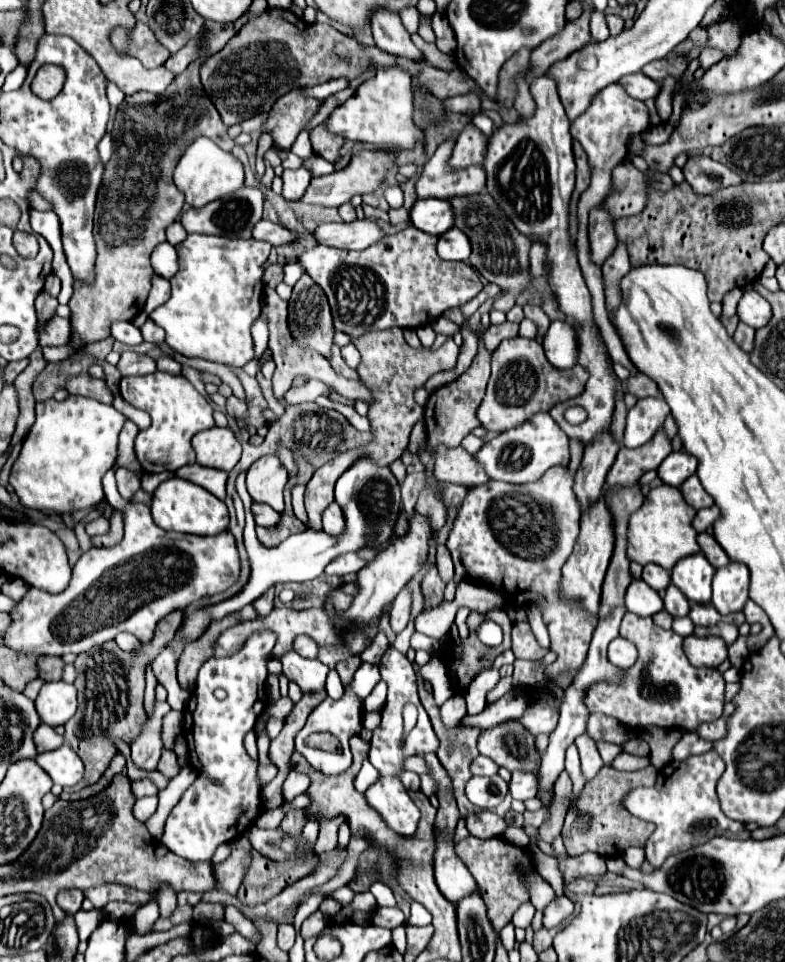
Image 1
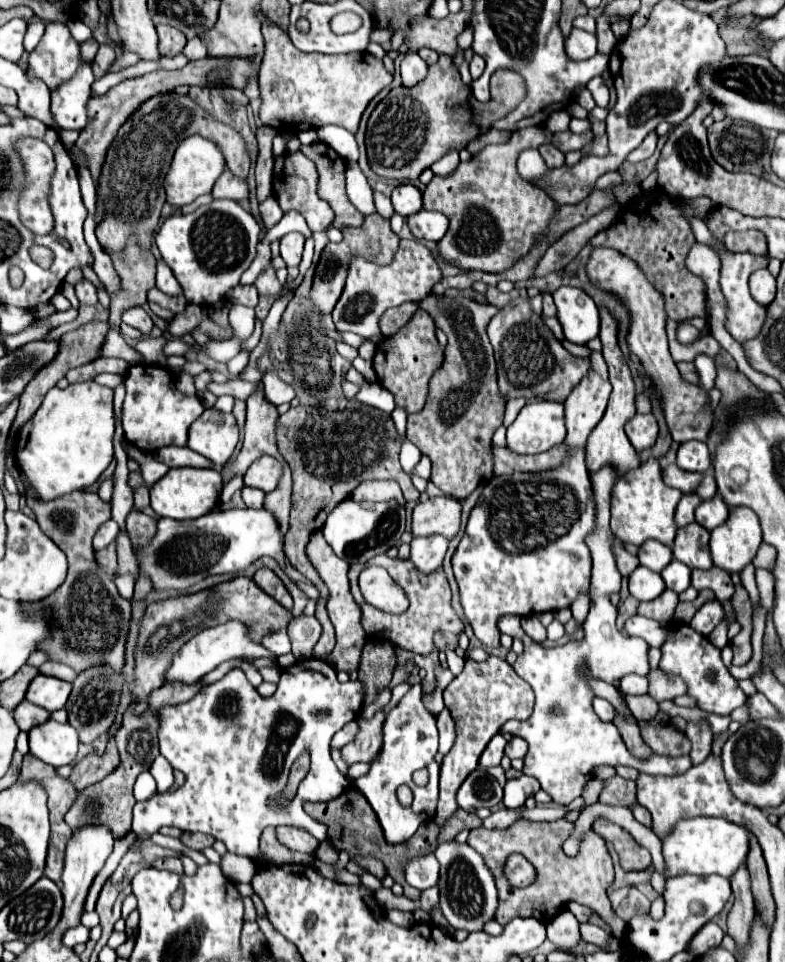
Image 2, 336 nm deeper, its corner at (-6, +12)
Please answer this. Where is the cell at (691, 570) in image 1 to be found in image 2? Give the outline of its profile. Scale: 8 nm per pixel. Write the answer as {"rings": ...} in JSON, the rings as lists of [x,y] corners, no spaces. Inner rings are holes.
{"rings":[[[691,523],[681,527],[675,537],[673,557],[685,563],[689,569],[711,569],[711,553],[709,553],[709,531],[699,523]]]}

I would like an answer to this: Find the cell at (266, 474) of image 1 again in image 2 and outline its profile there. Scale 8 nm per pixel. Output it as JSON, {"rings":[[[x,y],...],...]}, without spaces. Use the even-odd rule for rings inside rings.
{"rings":[[[263,455],[257,461],[253,461],[251,467],[247,469],[245,485],[271,493],[277,489],[281,475],[283,475],[283,461],[271,457],[271,455]]]}

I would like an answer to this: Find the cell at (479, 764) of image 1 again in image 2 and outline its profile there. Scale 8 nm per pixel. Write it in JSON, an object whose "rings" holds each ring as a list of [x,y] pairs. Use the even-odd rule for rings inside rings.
{"rings":[[[513,737],[505,747],[505,755],[509,759],[523,759],[525,753],[527,753],[527,743],[521,737]]]}

